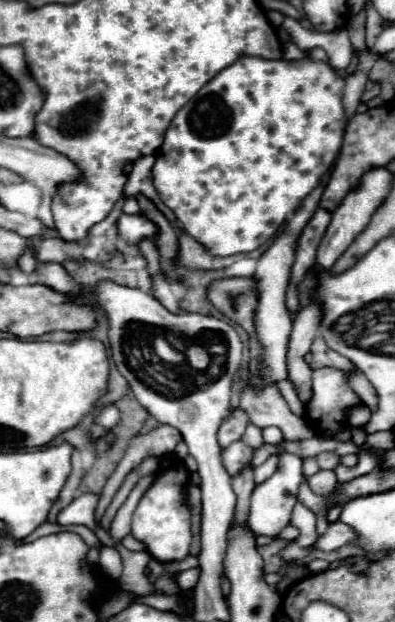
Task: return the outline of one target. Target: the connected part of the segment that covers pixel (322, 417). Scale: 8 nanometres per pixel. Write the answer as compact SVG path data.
M324 367L312 373L314 395L306 405L306 421L316 431L338 431L346 425L346 411L360 403L340 369Z

